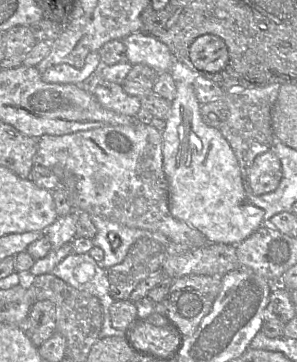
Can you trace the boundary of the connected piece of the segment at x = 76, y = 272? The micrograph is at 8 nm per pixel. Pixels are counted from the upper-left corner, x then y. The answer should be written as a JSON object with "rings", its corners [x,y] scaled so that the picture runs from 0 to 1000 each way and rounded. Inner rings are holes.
{"rings":[[[300,699],[232,702],[168,754],[263,804],[293,807],[333,826],[350,865],[337,934],[424,931],[428,914],[387,909],[374,892],[367,851],[387,829],[370,812],[357,743],[337,738]]]}

